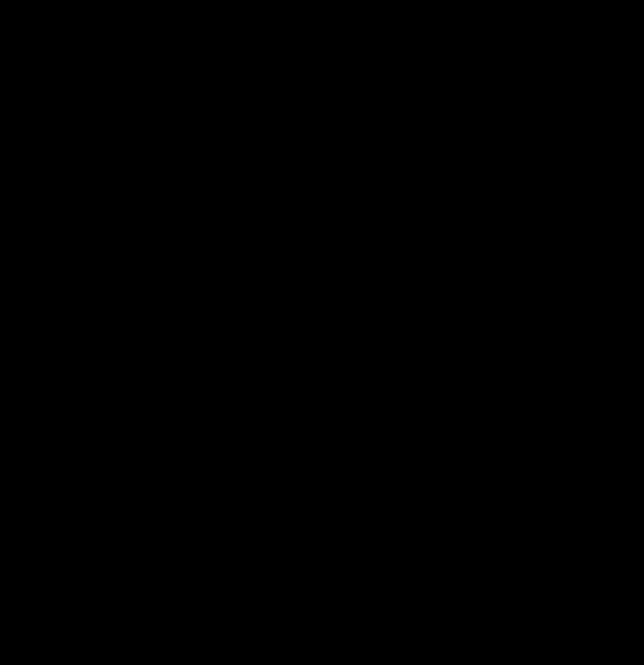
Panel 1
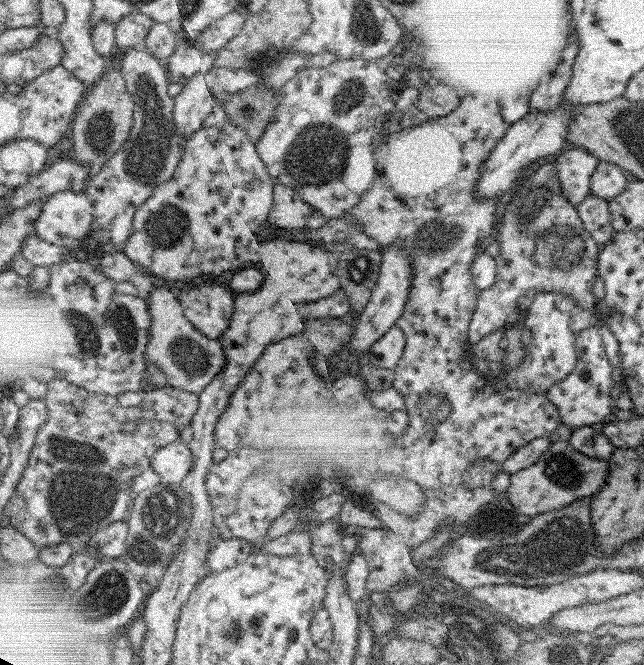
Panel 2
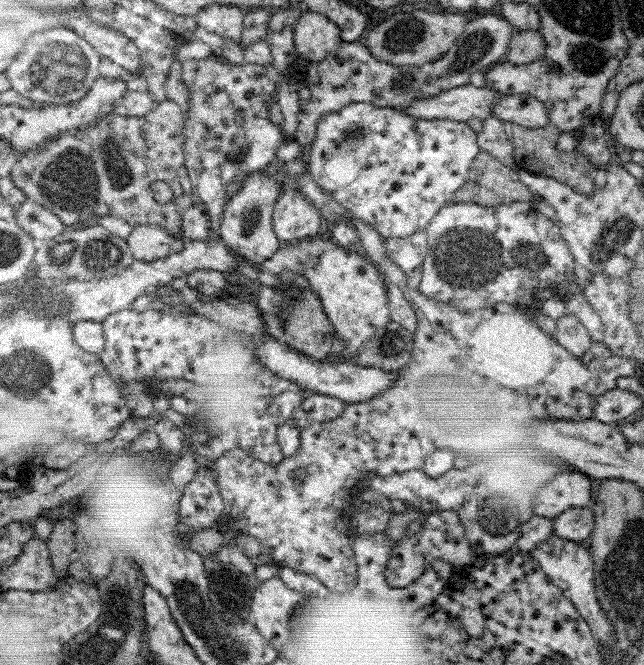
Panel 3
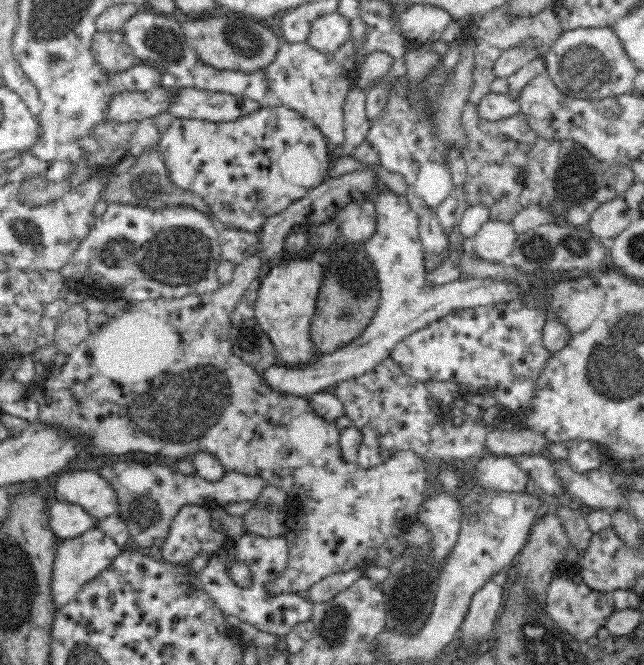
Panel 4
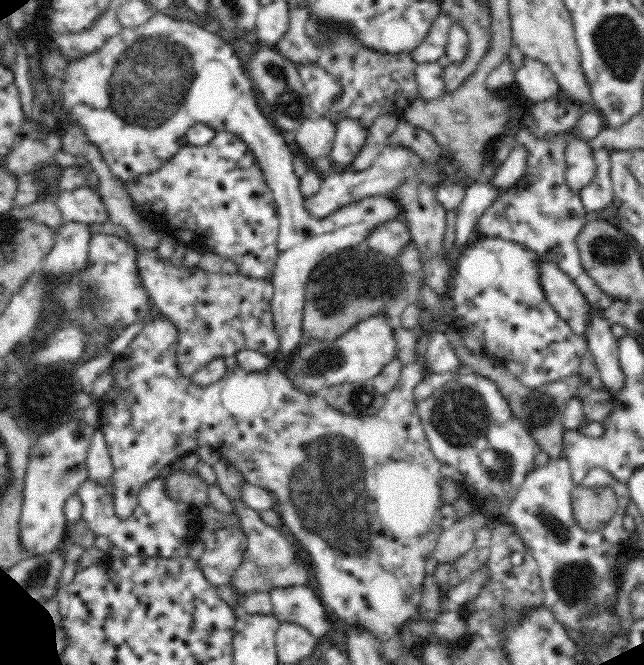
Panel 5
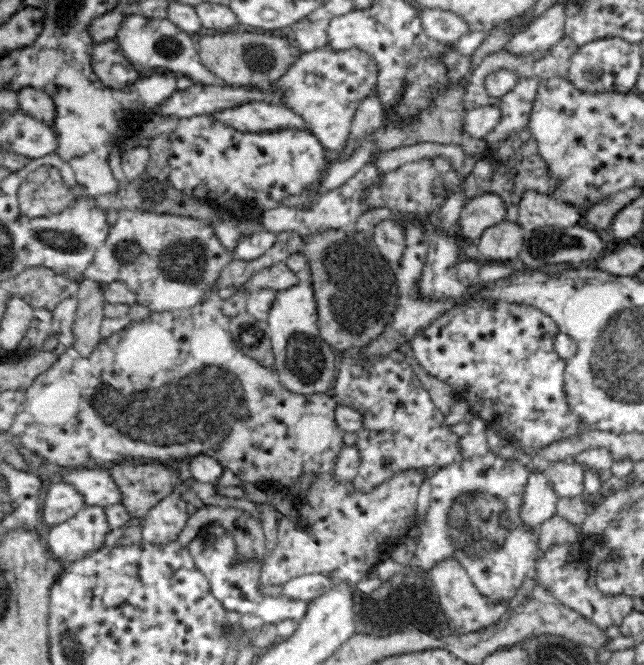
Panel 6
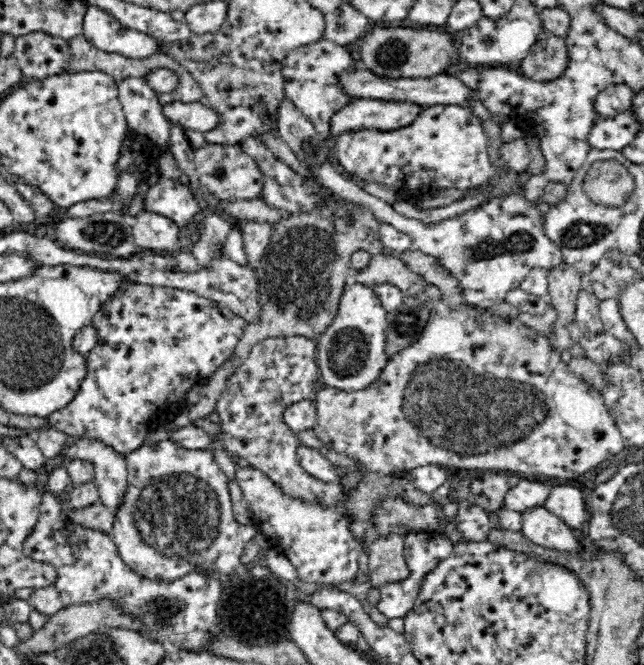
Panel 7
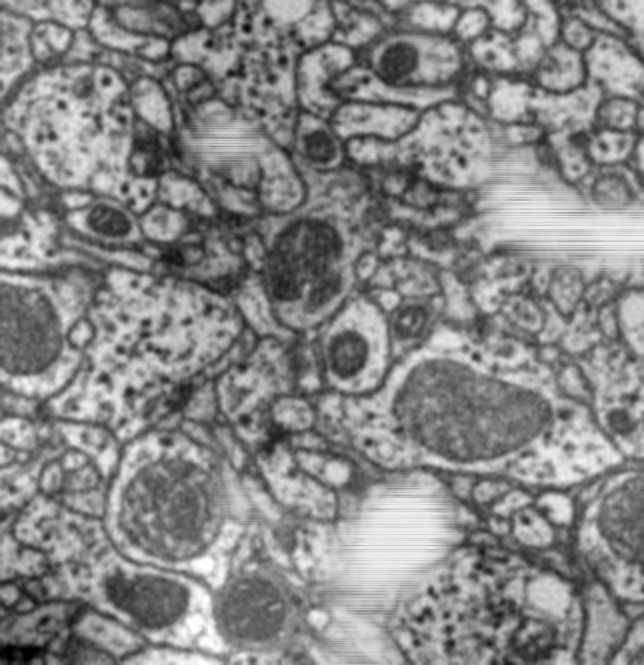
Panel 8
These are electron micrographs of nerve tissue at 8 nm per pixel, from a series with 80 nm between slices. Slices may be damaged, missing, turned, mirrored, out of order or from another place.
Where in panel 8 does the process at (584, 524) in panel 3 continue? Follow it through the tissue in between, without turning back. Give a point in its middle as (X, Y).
(558, 507)

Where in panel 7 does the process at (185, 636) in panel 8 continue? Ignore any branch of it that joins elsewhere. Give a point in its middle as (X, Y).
(182, 615)

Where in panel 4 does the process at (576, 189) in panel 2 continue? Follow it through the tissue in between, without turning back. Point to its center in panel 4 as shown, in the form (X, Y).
(87, 489)

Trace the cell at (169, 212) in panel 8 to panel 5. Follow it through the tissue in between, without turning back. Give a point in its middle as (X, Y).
(315, 135)

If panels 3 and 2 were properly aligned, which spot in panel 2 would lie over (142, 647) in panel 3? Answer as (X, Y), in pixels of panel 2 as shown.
(514, 622)

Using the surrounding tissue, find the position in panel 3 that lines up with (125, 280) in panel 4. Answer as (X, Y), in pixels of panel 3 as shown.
(518, 280)

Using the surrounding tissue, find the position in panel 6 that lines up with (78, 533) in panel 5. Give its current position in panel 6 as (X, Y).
(263, 638)

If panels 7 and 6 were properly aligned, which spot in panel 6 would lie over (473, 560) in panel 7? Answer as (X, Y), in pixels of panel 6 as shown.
(160, 553)

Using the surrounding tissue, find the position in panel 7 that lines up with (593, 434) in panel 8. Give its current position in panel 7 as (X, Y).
(597, 424)

